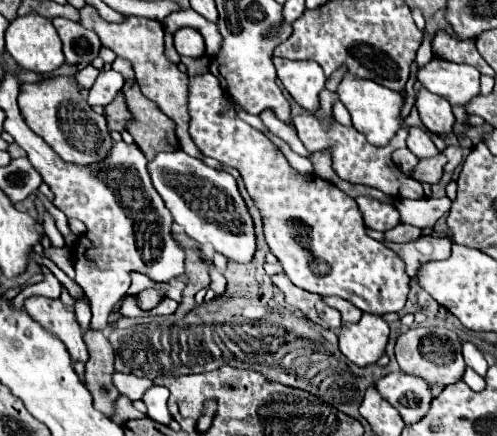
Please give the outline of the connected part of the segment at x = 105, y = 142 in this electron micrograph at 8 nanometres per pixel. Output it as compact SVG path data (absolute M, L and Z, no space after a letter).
M48 77L40 83L22 83L18 105L26 125L68 163L90 165L110 153L112 139L106 119L94 113L92 107L80 97L72 77Z

